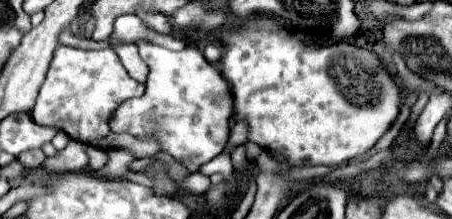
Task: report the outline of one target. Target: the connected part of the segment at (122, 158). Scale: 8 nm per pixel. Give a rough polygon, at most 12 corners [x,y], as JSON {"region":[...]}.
{"region":[[108,152],[108,164],[96,174],[104,178],[128,172],[134,156],[128,152]]}

